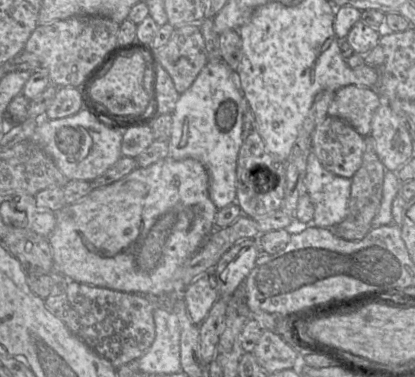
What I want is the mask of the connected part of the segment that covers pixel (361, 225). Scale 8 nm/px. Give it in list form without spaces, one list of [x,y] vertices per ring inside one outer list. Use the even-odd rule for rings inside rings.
[[[368,135],[364,139],[365,149],[362,164],[351,178],[348,214],[341,223],[332,228],[338,237],[348,241],[362,240],[368,234],[372,229],[372,221],[379,210],[382,200],[383,179],[386,169],[376,154],[373,138]]]

